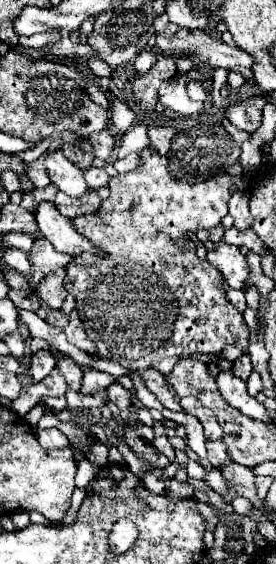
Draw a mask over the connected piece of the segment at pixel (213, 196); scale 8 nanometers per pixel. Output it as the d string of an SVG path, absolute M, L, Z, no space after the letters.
M151 146L141 150L141 160L143 162L137 170L117 174L109 180L111 196L101 202L99 212L77 216L73 220L75 230L105 252L105 256L75 256L65 274L65 288L77 298L77 312L87 336L97 346L99 358L117 362L127 370L147 370L153 362L163 358L217 354L227 344L237 344L247 350L249 328L241 312L227 300L221 272L213 264L197 258L197 244L191 236L201 228L213 230L219 226L227 214L227 202L233 190L247 190L249 178L245 174L219 172L203 182L191 184L187 180L173 178L167 166L169 158L151 150Z

